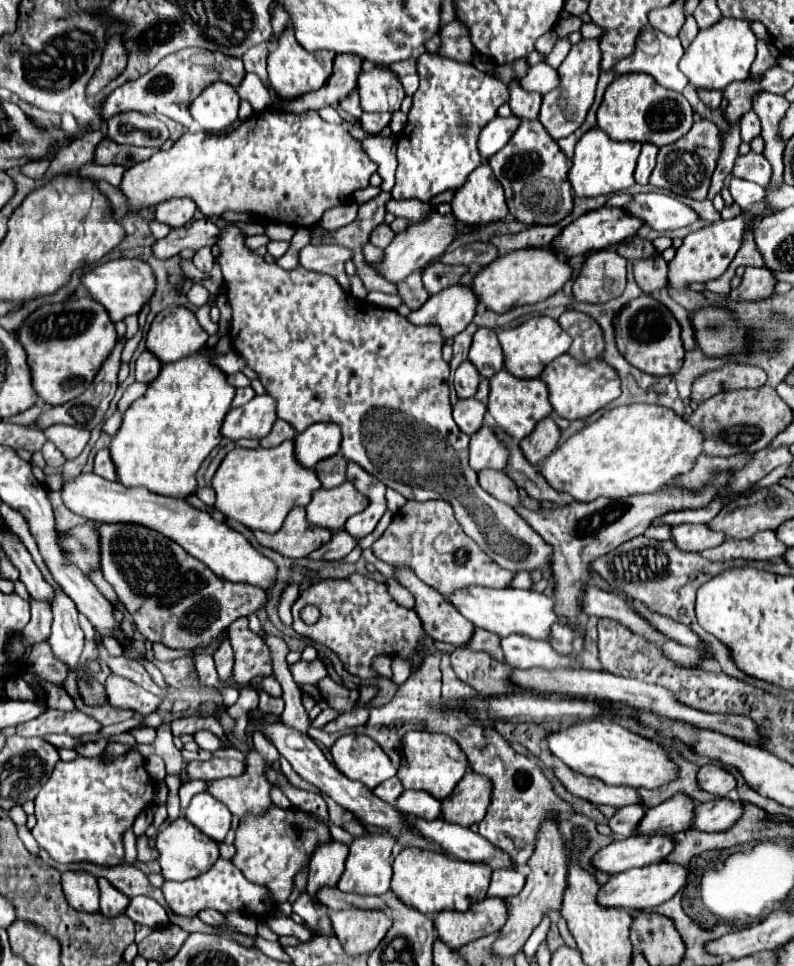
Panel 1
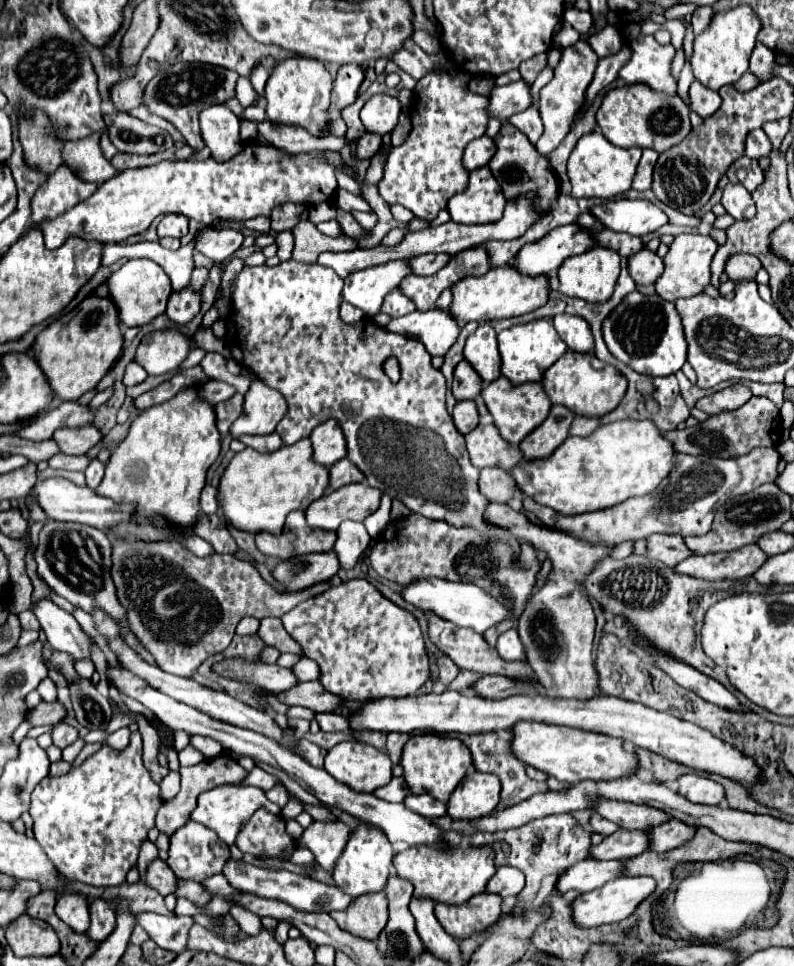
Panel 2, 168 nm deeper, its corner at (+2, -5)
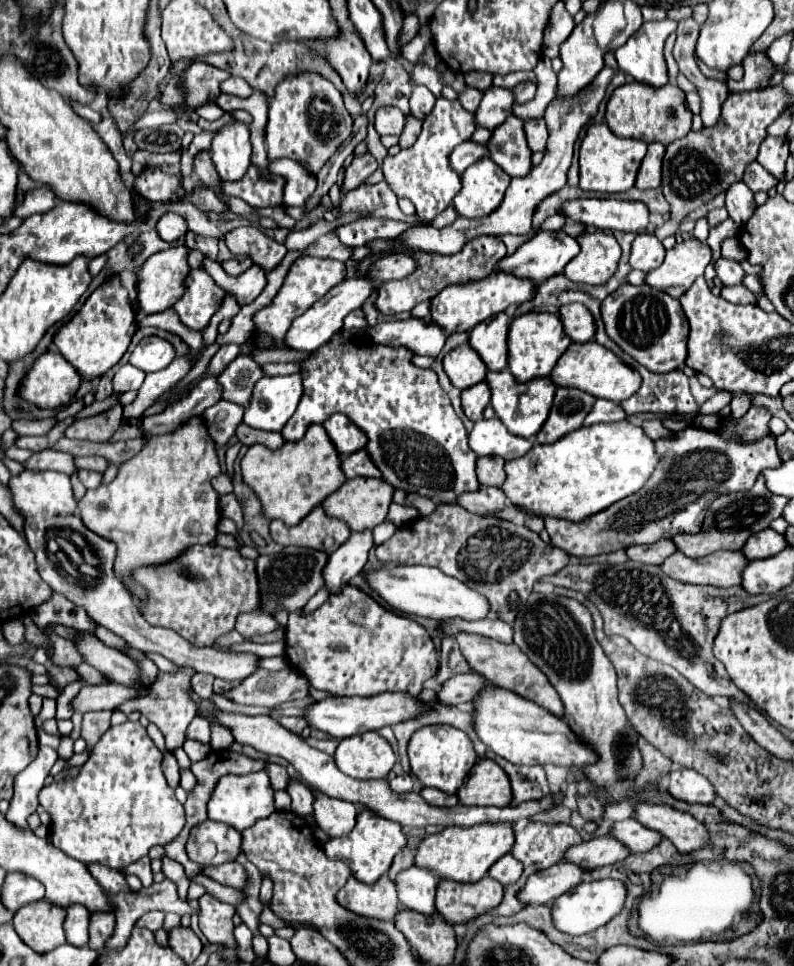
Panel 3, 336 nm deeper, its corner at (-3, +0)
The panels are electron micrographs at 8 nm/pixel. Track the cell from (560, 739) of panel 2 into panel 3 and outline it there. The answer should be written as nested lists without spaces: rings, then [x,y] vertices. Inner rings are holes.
[[[489,686],[475,698],[475,728],[483,744],[487,744],[495,754],[503,756],[513,764],[555,764],[555,766],[589,766],[597,762],[597,752],[581,740],[559,716],[537,706],[515,692]]]

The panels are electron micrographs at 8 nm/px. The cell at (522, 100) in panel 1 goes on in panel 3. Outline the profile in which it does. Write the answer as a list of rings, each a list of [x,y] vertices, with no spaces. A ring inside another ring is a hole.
[[[543,118],[525,120],[525,134],[527,134],[529,148],[533,152],[545,150],[545,144],[547,144],[547,126],[545,126],[545,120]]]

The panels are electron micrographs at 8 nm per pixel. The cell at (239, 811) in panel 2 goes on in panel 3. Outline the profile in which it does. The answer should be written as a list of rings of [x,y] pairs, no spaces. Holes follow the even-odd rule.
[[[261,770],[261,772],[253,772],[253,774],[245,774],[245,776],[223,776],[217,786],[213,788],[213,798],[209,798],[209,806],[207,806],[207,816],[211,820],[223,822],[233,826],[235,830],[243,832],[245,828],[253,826],[255,820],[269,816],[271,812],[275,812],[275,804],[273,804],[273,788],[269,782],[269,776]]]

